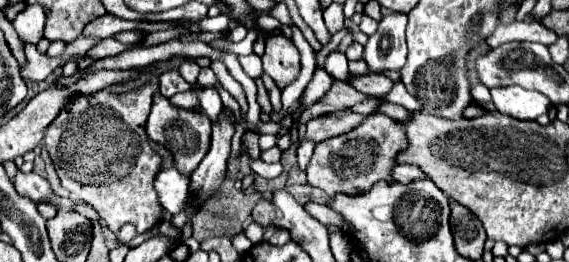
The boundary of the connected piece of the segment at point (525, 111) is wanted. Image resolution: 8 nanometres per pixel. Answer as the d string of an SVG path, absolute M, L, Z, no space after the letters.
M522 86L508 88L492 88L492 102L496 110L504 116L516 120L536 120L544 112L548 112L550 100L534 90L526 90Z

